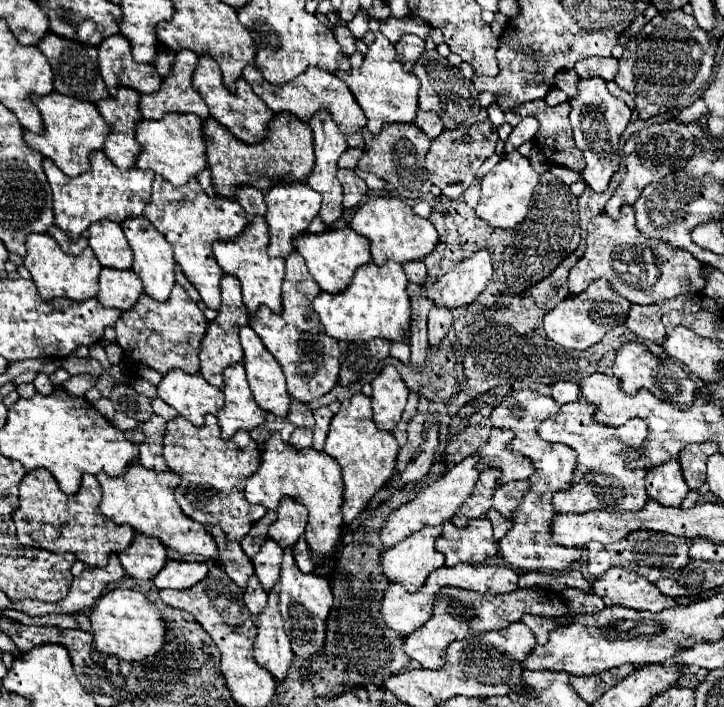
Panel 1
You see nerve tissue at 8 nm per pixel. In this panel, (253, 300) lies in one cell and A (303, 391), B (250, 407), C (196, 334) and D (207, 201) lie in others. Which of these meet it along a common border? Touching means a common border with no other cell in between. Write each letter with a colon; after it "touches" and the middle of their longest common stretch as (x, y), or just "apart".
A: touches (280, 296)
B: apart
C: apart
D: touches (223, 240)

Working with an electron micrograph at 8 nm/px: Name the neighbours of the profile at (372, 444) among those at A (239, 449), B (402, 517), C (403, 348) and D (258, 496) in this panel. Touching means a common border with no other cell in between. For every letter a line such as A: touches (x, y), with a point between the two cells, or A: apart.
A: apart
B: apart
C: apart
D: touches (342, 483)

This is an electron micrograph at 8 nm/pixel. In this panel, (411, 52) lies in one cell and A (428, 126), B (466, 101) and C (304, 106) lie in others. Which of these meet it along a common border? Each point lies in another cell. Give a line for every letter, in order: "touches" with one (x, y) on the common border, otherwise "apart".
A: apart
B: touches (416, 59)
C: apart

